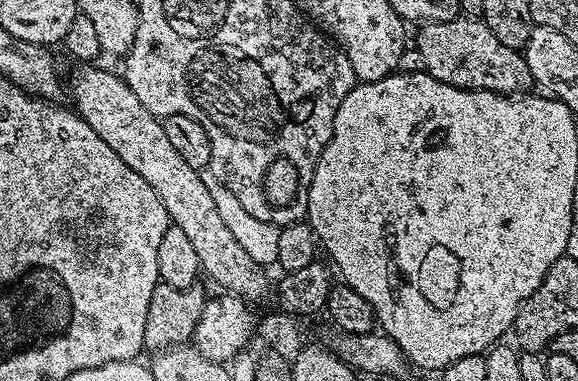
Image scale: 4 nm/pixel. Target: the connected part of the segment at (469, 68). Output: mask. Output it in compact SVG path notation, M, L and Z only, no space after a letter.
M464 18L436 20L434 22L424 23L422 27L420 27L423 29L419 32L417 51L423 59L425 71L430 76L454 88L482 90L484 92L497 92L500 94L519 94L522 93L519 92L522 88L532 87L531 71L527 65L524 53L520 51L520 49L501 46L501 42L497 42L493 30L489 30L489 26L484 24L482 19L463 19Z

